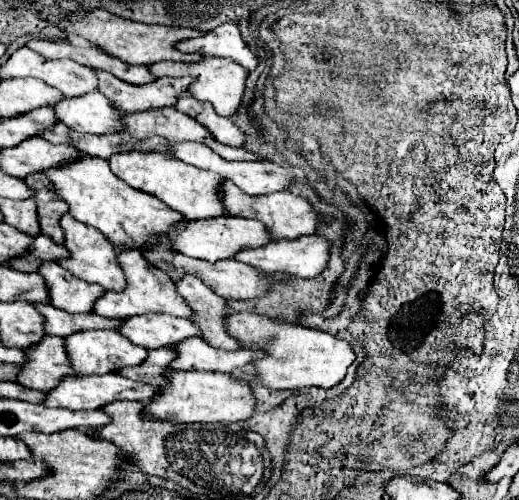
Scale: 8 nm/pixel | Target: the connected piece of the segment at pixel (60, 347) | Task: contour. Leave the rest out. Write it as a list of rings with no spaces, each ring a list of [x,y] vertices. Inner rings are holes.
[[[43,336],[41,342],[25,348],[25,362],[19,364],[17,382],[47,392],[67,374],[73,374],[73,370],[65,356],[65,340],[59,336]]]

